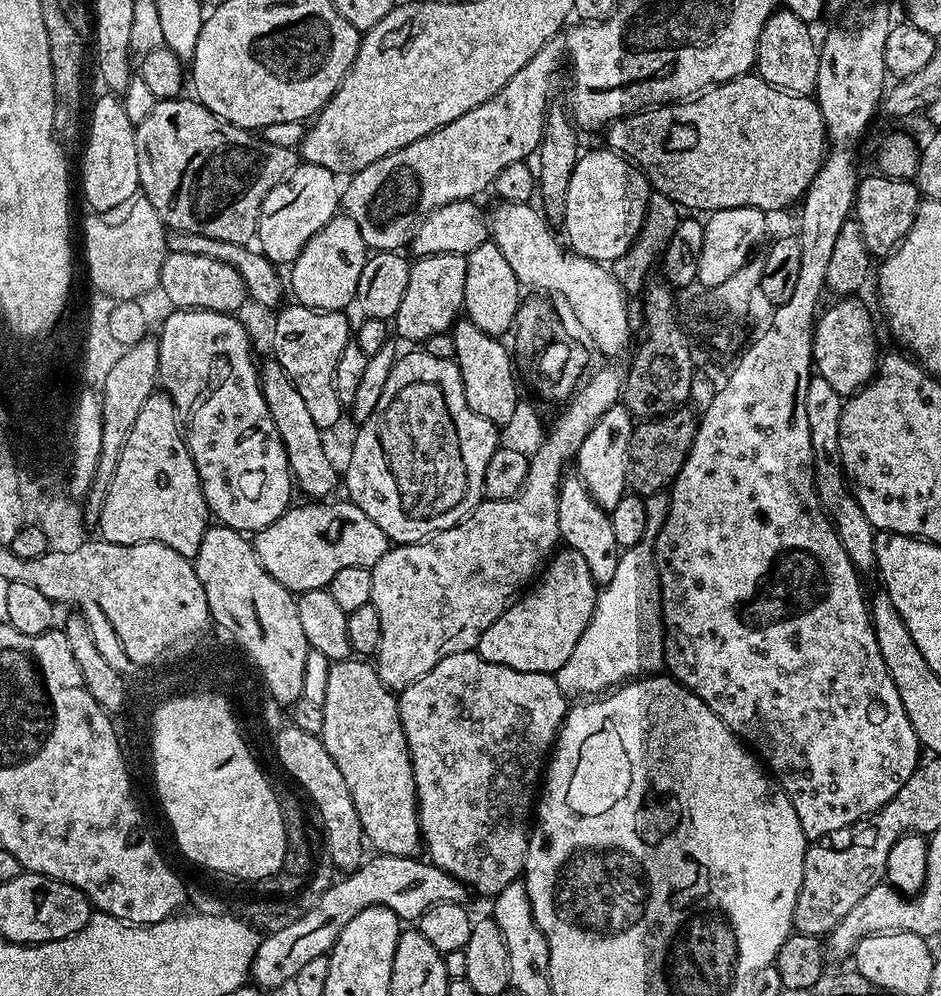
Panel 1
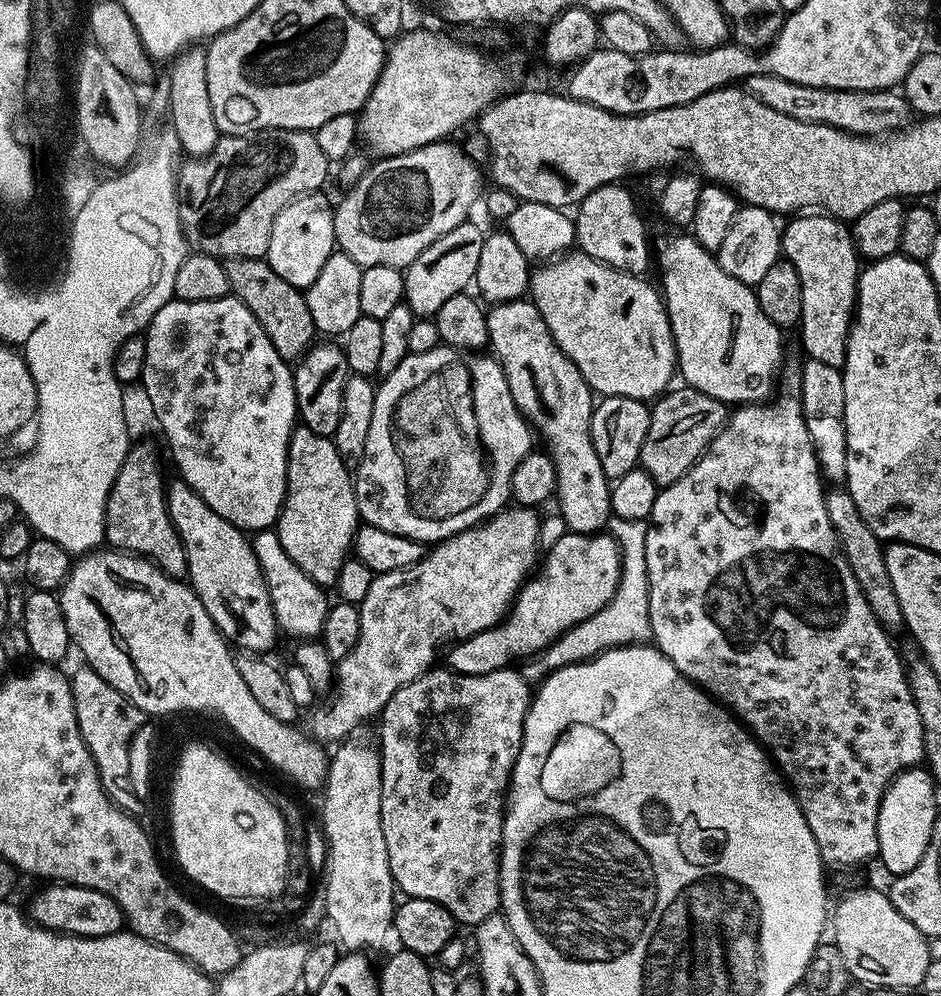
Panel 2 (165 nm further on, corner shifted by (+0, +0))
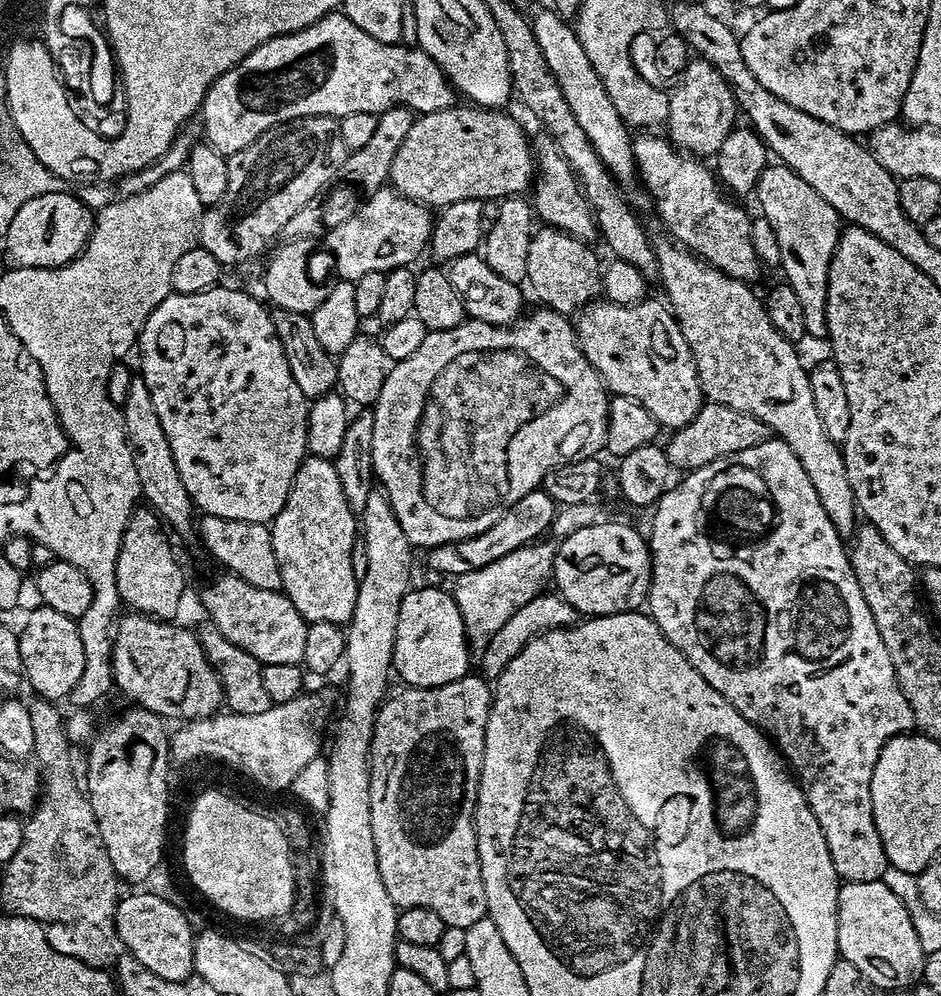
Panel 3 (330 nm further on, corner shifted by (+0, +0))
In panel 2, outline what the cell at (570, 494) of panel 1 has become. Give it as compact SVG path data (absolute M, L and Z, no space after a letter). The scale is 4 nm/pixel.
M521 298L493 304L487 309L487 314L490 352L500 361L500 366L504 369L504 377L516 403L516 408L539 435L540 432L544 435L544 440L548 443L546 451L552 457L556 471L554 500L555 503L560 503L559 516L566 522L569 532L603 533L612 516L610 506L612 486L608 475L602 470L602 462L598 462L598 454L594 454L594 442L592 441L594 393L592 389L588 387L586 378L582 378L578 366L574 366L574 362L562 351L558 342L554 342L542 314L531 299Z

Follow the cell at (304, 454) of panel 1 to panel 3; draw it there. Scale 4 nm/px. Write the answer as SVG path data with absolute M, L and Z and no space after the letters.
M305 455L294 474L294 482L282 510L270 521L270 531L274 558L278 558L282 574L280 587L290 602L294 602L298 614L302 614L309 624L334 622L341 626L347 625L352 619L358 598L358 578L354 574L354 566L350 566L351 550L358 539L358 516L352 511L350 502L346 502L342 481L338 479L338 470L333 461Z

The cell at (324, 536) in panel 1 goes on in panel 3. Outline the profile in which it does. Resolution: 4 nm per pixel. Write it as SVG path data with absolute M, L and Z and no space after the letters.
M543 490L526 494L513 508L506 510L494 526L482 530L482 534L471 536L465 540L458 540L454 544L439 544L427 549L428 564L436 572L444 576L455 578L462 574L470 574L474 570L482 570L482 566L490 566L490 562L498 562L510 550L518 550L524 544L533 543L551 529L556 518L558 506Z

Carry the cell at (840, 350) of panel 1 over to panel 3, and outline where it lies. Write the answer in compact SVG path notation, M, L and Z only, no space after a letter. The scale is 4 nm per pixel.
M780 162L765 168L754 189L754 200L760 203L759 215L770 222L774 238L778 238L780 258L778 268L784 271L783 279L798 294L802 315L806 318L806 333L809 337L827 337L828 275L832 255L840 241L842 221L840 215L813 188L806 186L802 178Z

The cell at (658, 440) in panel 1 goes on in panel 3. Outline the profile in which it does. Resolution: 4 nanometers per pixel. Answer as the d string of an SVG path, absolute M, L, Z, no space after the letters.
M705 402L700 405L698 414L686 422L686 426L675 429L671 433L668 444L663 445L673 469L684 468L685 473L705 468L710 462L721 460L728 454L738 454L738 450L750 450L750 446L758 446L770 438L770 430L758 418L750 414L742 414L742 410L734 410L730 406L722 406Z

